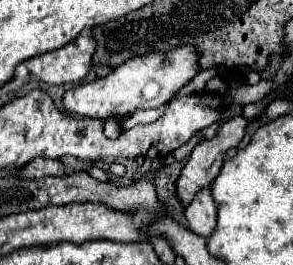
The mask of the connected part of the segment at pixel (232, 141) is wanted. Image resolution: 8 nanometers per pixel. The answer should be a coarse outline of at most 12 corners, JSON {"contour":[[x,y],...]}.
{"contour":[[234,116],[192,150],[176,180],[188,206],[214,182],[226,150],[238,146],[248,120]]}

